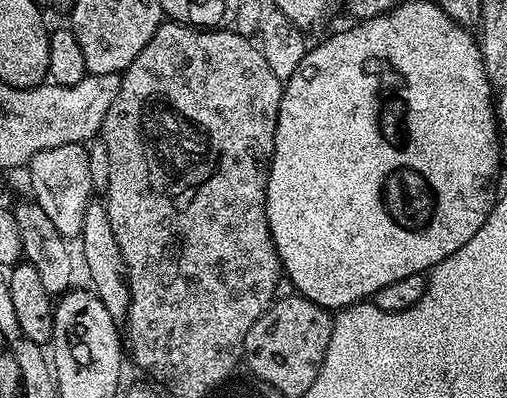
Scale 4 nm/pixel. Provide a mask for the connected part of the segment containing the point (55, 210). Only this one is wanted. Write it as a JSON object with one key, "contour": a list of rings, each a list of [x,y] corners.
{"contour":[[[84,144],[51,147],[47,151],[39,151],[39,155],[32,157],[27,166],[29,185],[33,188],[32,200],[47,213],[56,230],[66,239],[80,238],[84,215],[94,196],[91,167],[87,167],[88,154]]]}

